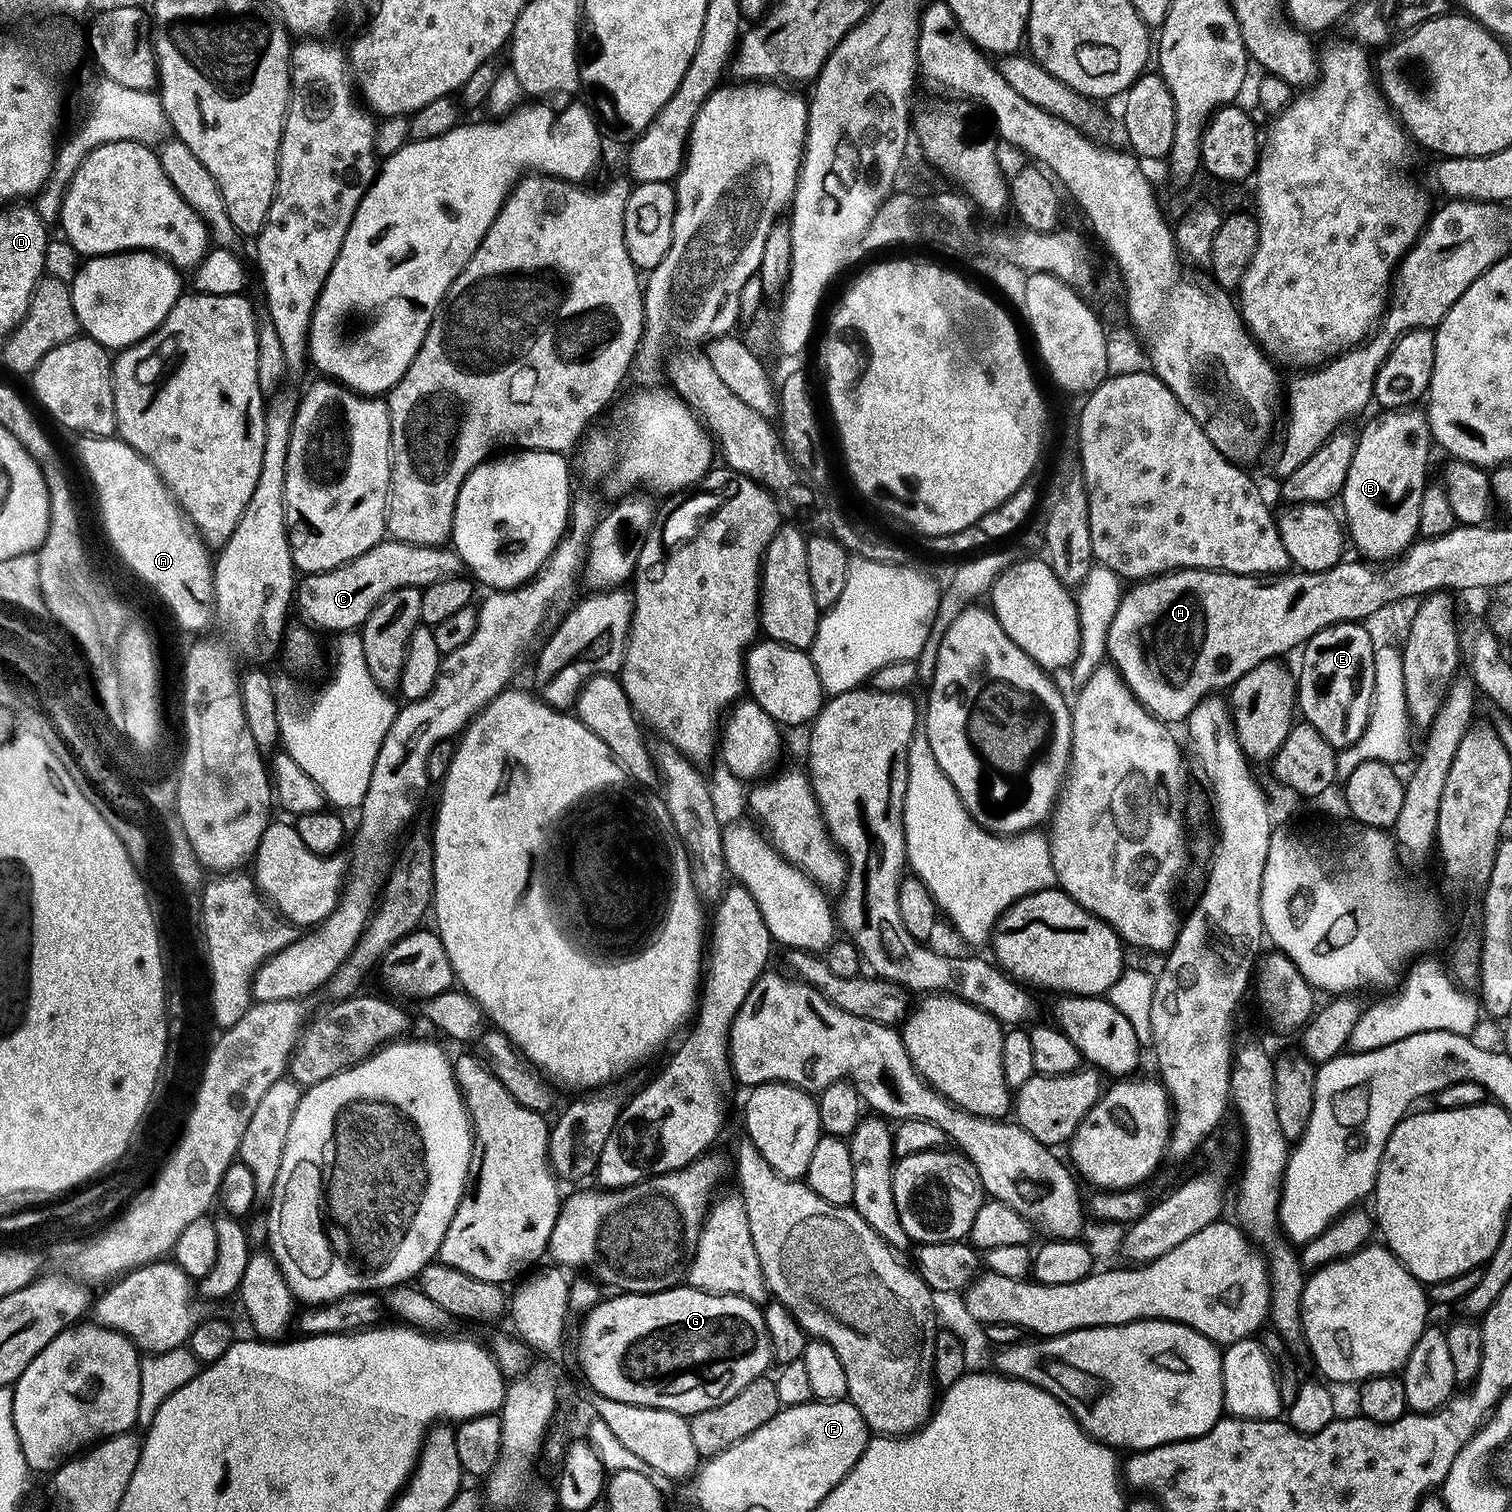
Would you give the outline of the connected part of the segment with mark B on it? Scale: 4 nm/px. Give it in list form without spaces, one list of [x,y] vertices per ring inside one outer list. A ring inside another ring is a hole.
[[[1416,408],[1387,409],[1368,421],[1355,441],[1352,460],[1340,493],[1346,532],[1368,562],[1391,562],[1404,555],[1417,539],[1422,494],[1428,485],[1426,472],[1433,439],[1427,415]]]

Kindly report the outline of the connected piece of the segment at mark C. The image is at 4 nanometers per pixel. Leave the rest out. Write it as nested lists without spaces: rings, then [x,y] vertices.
[[[385,538],[370,550],[366,550],[366,554],[362,554],[342,566],[332,568],[329,572],[314,572],[305,575],[295,589],[294,604],[295,607],[300,607],[300,616],[304,619],[301,621],[305,625],[311,626],[321,633],[324,631],[336,632],[335,634],[348,634],[364,625],[369,614],[391,592],[397,592],[399,588],[418,588],[423,590],[439,580],[448,580],[451,576],[461,575],[465,568],[465,564],[452,546],[404,544],[400,540]]]

